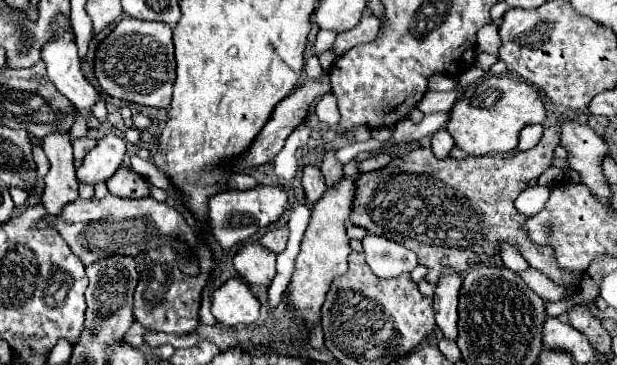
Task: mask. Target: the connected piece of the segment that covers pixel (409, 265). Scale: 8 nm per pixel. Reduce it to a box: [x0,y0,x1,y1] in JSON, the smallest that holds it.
[362,234,418,280]

